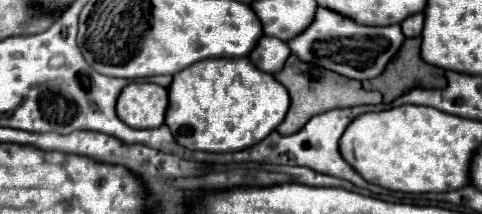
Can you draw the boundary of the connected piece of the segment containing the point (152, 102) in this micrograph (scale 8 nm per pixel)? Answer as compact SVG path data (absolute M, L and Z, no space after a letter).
M133 82L117 100L117 116L133 128L159 128L165 124L169 92L157 84Z

